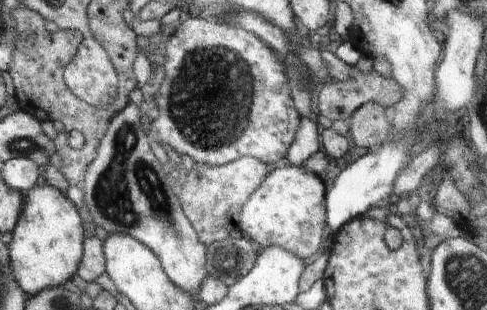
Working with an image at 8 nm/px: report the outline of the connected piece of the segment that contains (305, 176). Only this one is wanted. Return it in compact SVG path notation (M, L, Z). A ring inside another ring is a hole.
M304 165L277 167L243 205L239 230L260 249L283 249L307 265L322 252L325 238L326 186Z

